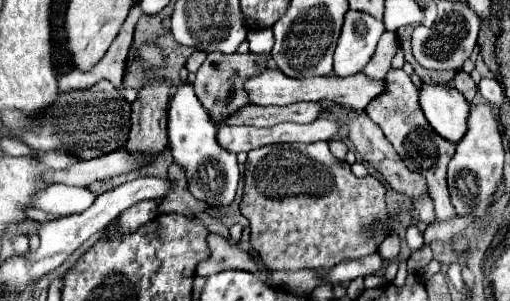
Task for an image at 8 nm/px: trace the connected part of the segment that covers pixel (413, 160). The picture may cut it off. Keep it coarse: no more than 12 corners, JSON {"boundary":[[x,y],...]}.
{"boundary":[[389,69],[365,111],[411,171],[439,221],[455,217],[445,181],[455,143],[419,109],[419,89]]}

